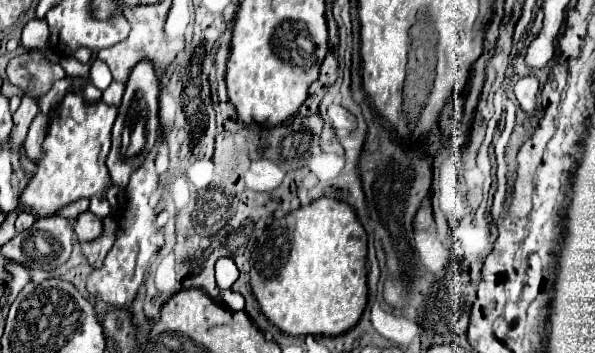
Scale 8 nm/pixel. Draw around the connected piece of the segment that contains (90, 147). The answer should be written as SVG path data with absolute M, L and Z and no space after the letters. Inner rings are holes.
M66 93L64 99L50 111L50 125L42 143L44 155L36 161L36 175L24 189L20 203L36 209L46 217L78 199L102 197L110 185L106 157L110 151L110 131L118 107L104 101L86 103L82 93Z

